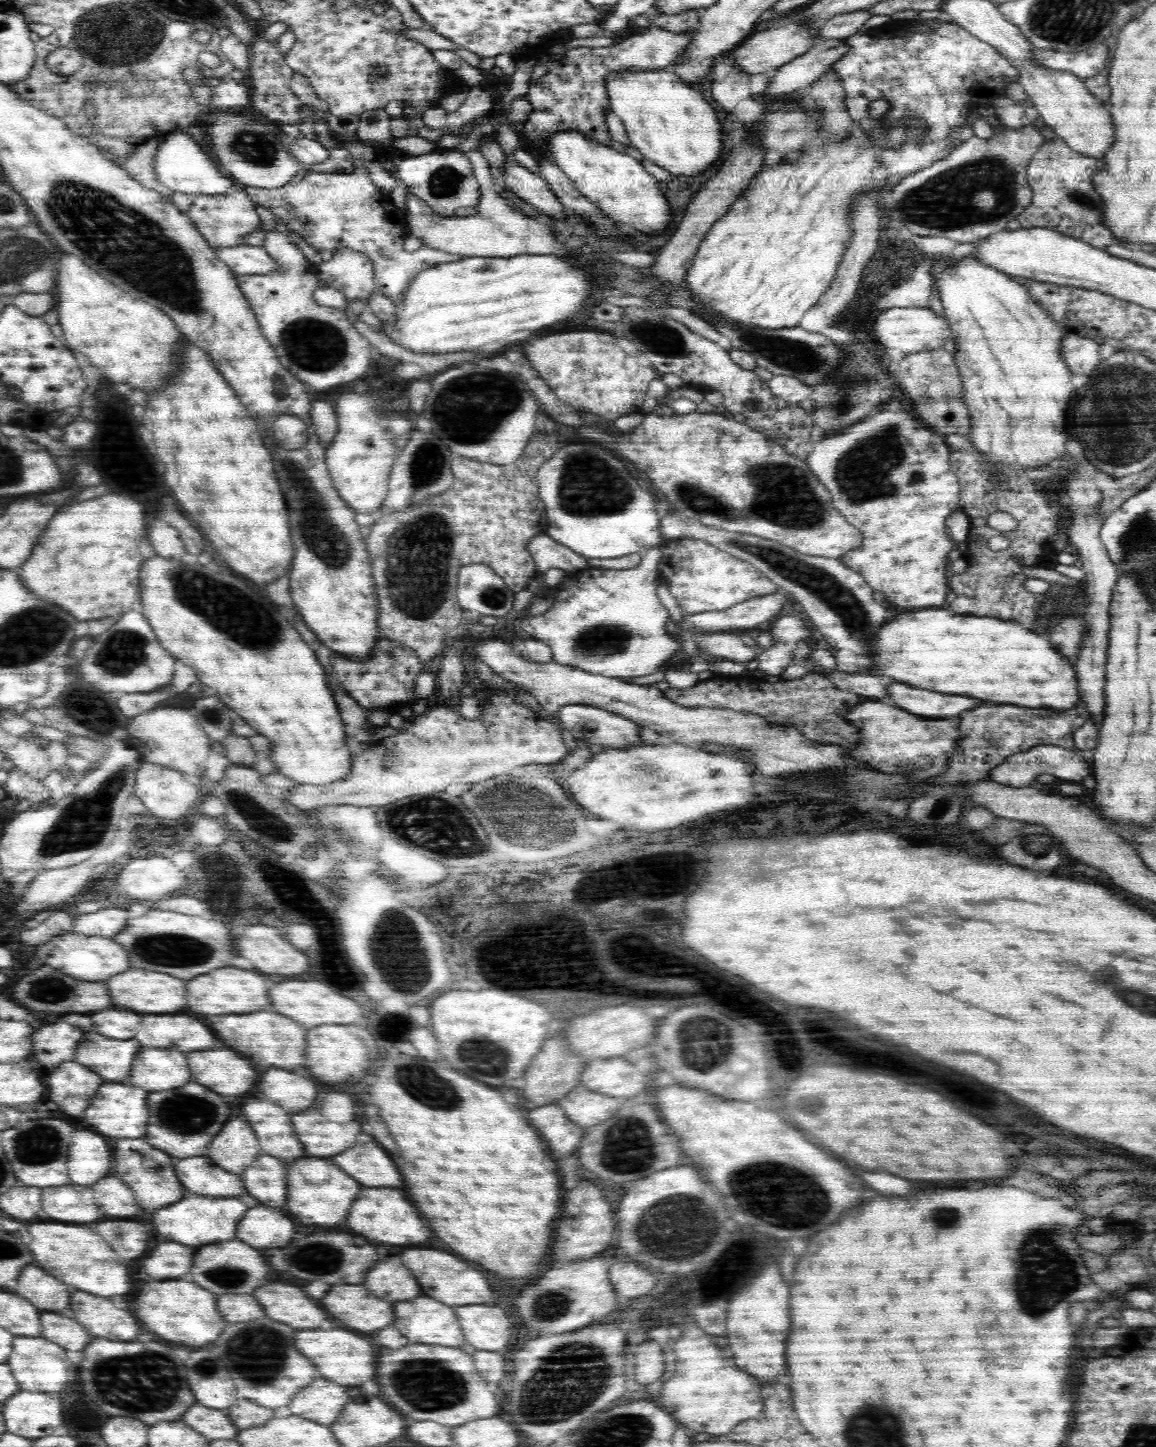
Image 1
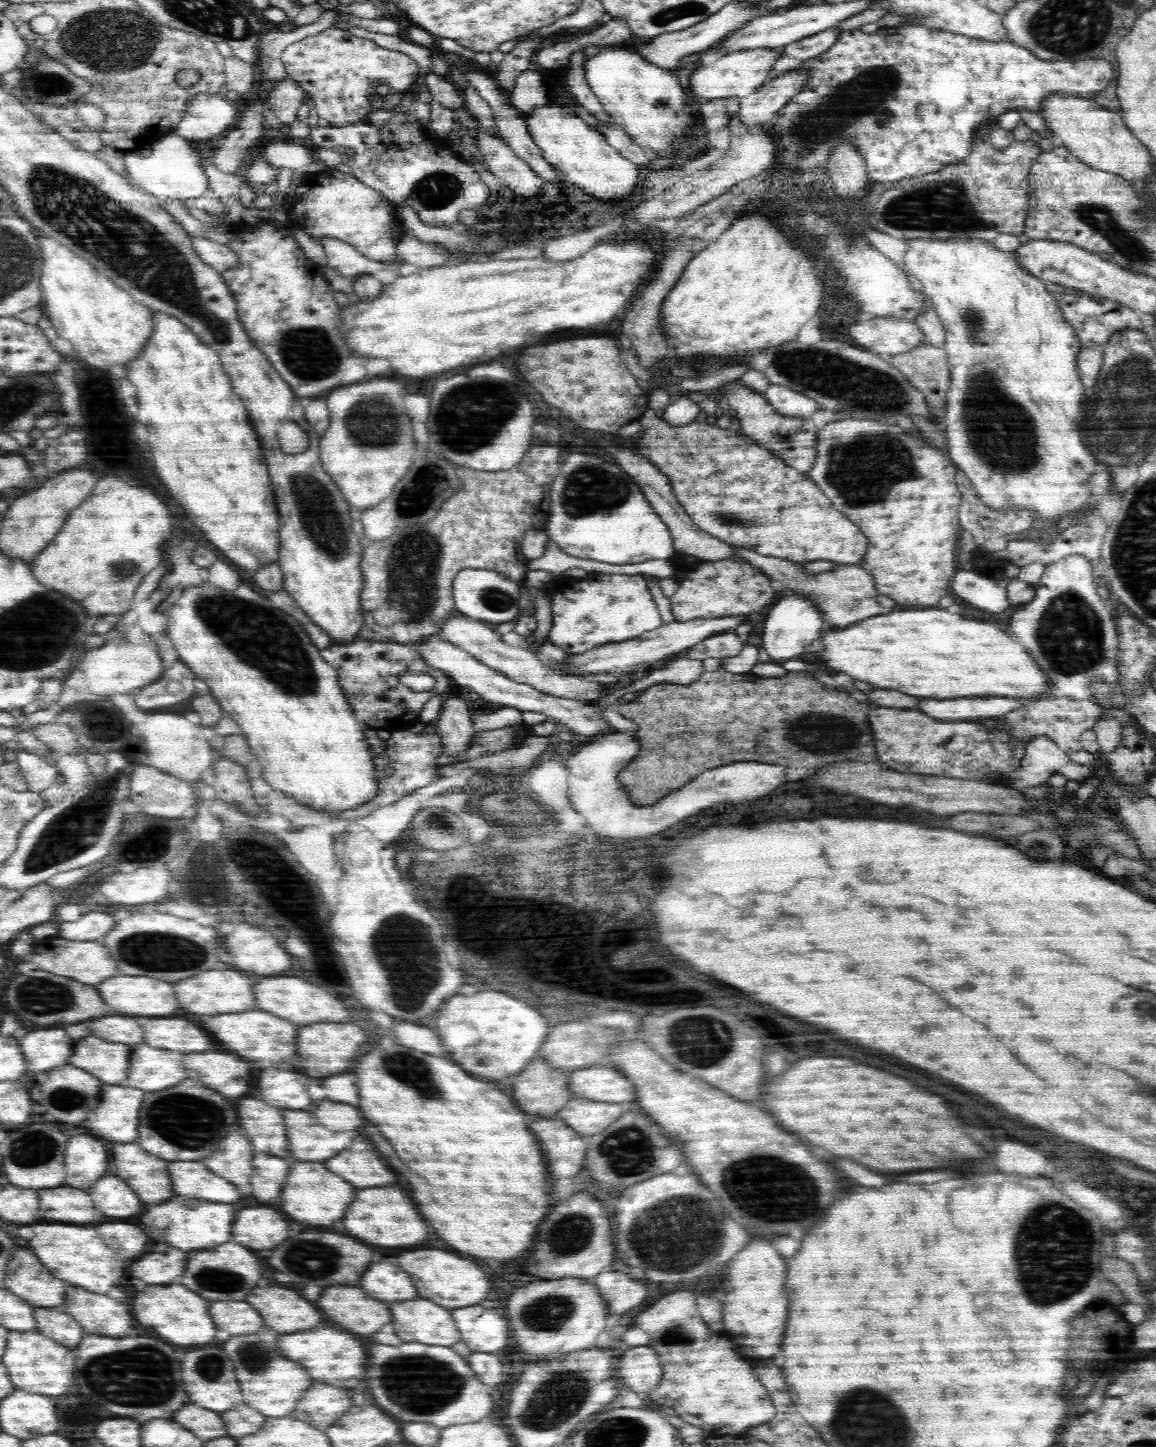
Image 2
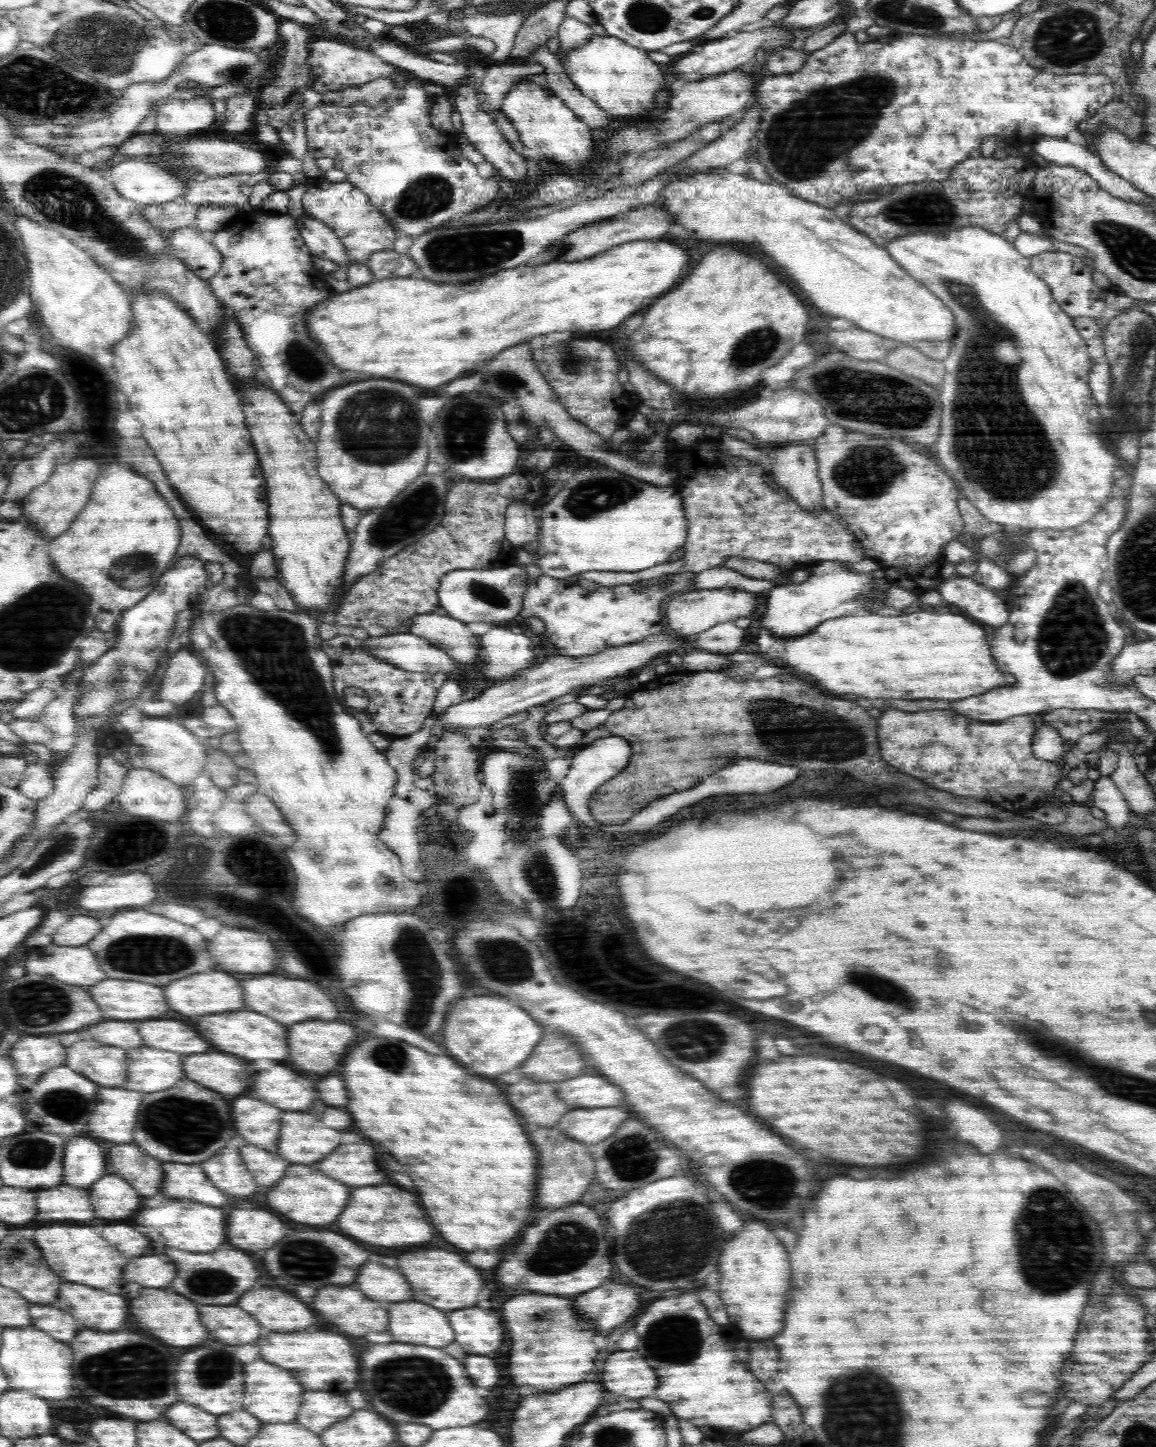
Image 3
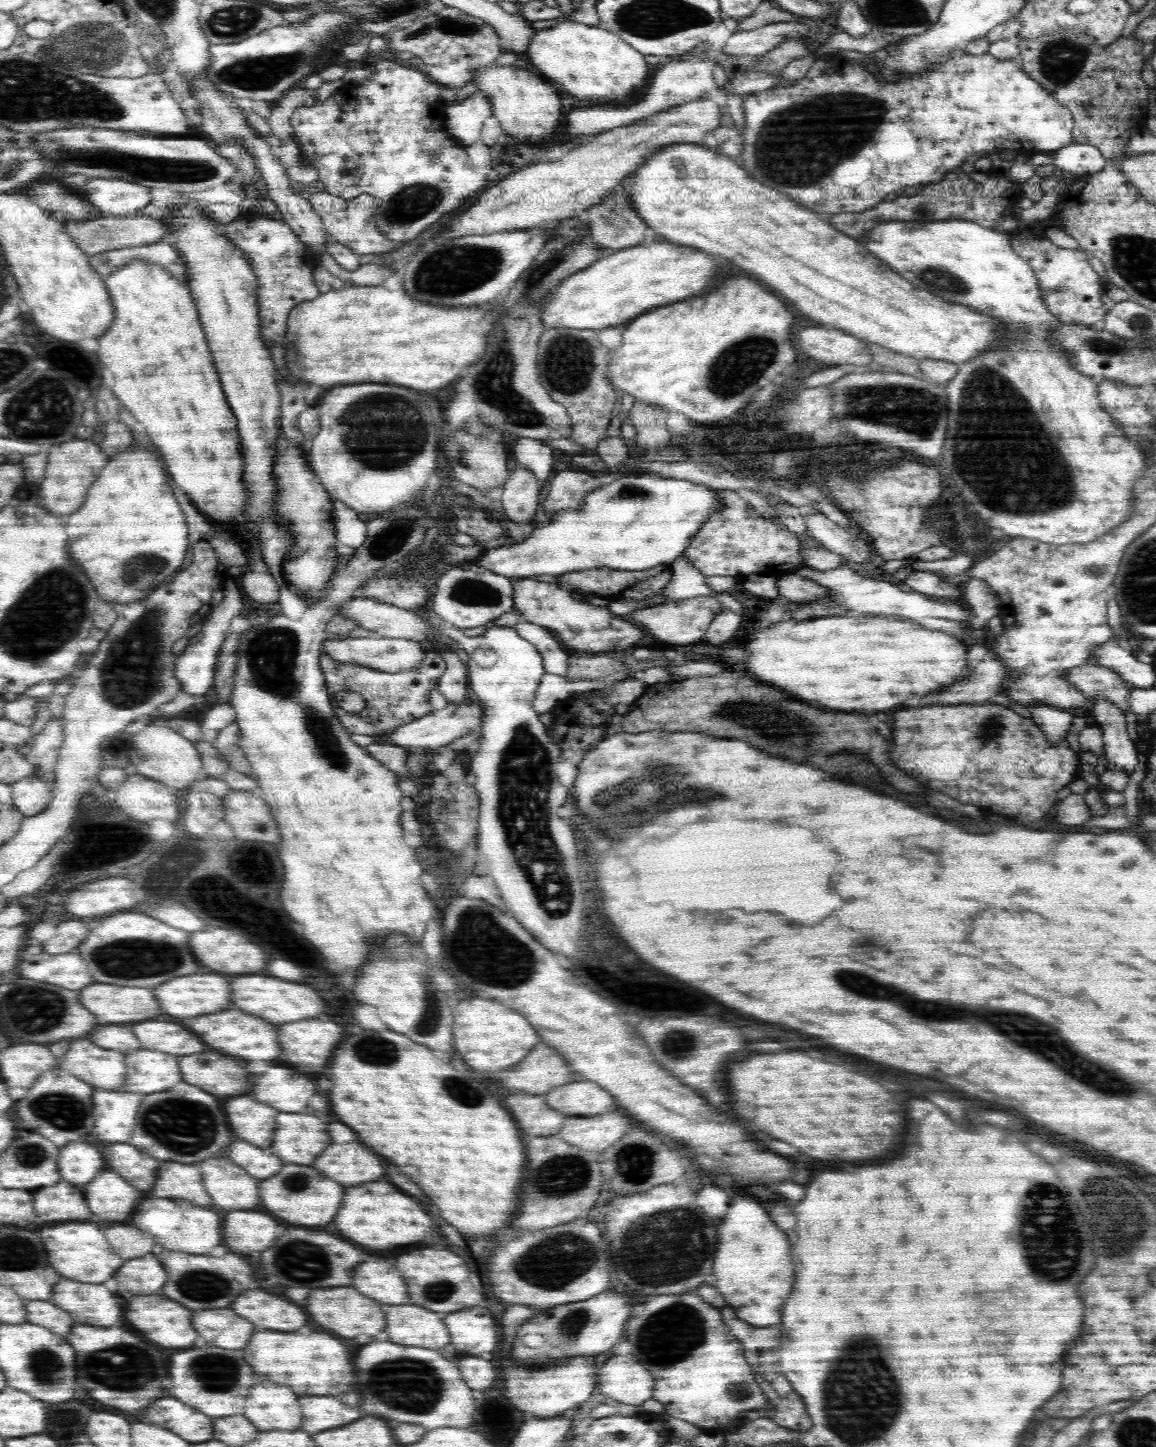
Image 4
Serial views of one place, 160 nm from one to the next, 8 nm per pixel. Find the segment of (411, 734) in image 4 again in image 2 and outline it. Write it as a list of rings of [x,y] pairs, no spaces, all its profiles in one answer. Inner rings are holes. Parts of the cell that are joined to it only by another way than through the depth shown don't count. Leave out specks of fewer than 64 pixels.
[[[740,614],[740,616],[728,616],[728,618],[694,618],[688,622],[663,623],[659,629],[644,633],[642,637],[623,643],[603,645],[595,650],[582,655],[568,655],[565,663],[554,666],[560,671],[566,671],[570,676],[588,676],[602,673],[619,674],[630,671],[634,665],[654,665],[662,663],[664,659],[678,657],[678,653],[684,654],[688,648],[698,644],[704,638],[723,630],[735,629],[742,622],[750,622],[752,614]]]

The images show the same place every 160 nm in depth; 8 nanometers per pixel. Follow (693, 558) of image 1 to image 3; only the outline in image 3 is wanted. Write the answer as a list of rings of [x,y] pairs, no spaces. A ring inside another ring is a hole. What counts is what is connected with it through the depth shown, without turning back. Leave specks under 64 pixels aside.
[[[729,587],[719,589],[697,589],[671,596],[665,603],[664,616],[668,619],[667,628],[676,634],[692,636],[708,630],[716,624],[736,621],[738,618],[754,614],[756,594],[737,591]]]

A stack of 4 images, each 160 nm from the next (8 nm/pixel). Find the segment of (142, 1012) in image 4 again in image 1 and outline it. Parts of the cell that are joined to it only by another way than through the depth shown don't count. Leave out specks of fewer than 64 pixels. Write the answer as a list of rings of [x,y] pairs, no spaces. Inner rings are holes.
[[[126,970],[124,974],[112,976],[108,982],[108,990],[112,996],[112,1002],[118,1004],[122,1010],[134,1010],[134,1012],[144,1012],[144,1014],[166,1014],[166,1012],[176,1012],[186,1006],[186,982],[168,974],[160,972],[146,972],[146,970]]]

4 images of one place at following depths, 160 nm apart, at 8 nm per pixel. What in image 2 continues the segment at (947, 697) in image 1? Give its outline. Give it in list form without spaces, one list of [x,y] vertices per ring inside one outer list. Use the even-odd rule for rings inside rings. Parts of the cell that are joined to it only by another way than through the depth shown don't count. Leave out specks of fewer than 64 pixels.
[[[922,698],[920,710],[940,720],[974,720],[994,718],[996,714],[1008,714],[1012,706],[1024,706],[1024,702],[1012,702],[1012,698],[956,698],[956,700]]]

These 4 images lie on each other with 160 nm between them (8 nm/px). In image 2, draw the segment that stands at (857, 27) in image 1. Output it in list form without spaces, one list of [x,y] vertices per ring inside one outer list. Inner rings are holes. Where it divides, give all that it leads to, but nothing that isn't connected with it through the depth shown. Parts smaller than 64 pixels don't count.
[[[833,25],[822,32],[791,42],[782,49],[786,49],[788,58],[798,58],[798,60],[805,61],[827,51],[837,41],[837,36],[841,32],[842,30],[837,30],[837,25]]]

